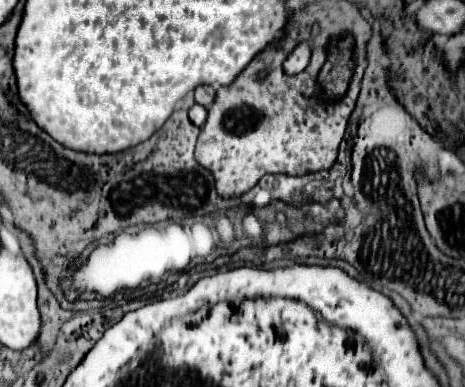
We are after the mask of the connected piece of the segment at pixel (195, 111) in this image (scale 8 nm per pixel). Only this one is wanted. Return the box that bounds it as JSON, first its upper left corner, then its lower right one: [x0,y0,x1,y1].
[189,104,207,126]

